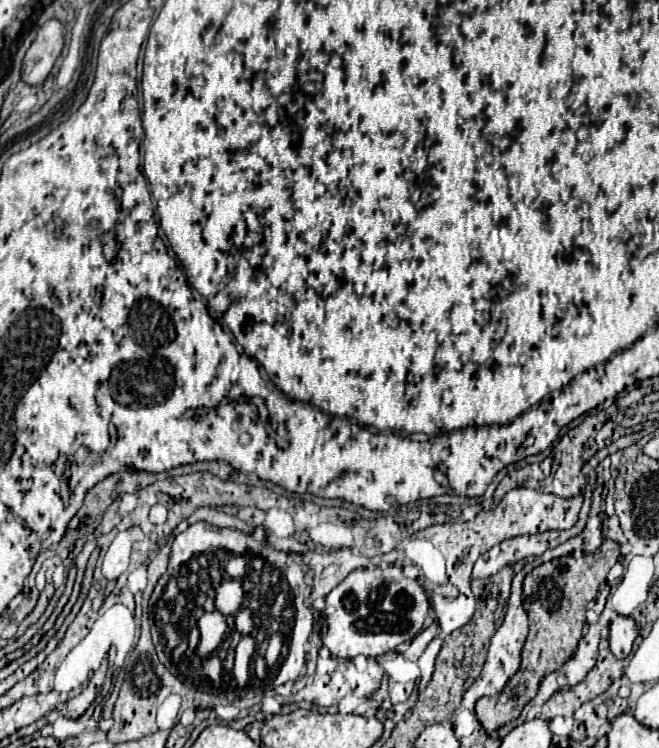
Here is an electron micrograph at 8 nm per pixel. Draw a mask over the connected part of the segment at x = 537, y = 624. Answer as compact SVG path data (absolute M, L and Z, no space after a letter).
M605 540L603 546L595 552L595 554L583 554L583 556L563 556L563 558L555 558L551 562L545 562L537 568L533 568L525 580L523 580L523 608L529 616L529 636L525 640L525 646L523 646L523 652L521 652L521 668L517 670L517 674L513 678L509 678L509 682L505 684L503 692L501 694L495 694L495 696L485 696L485 698L479 698L477 704L475 704L475 712L477 712L477 718L481 722L481 726L487 730L487 732L493 732L493 730L499 730L501 726L505 726L507 722L515 720L523 706L537 694L537 688L541 684L541 680L549 674L549 672L555 672L559 670L567 658L573 656L579 640L581 640L581 630L583 630L583 624L585 624L585 610L587 610L587 604L591 600L595 600L597 596L597 590L599 586L605 582L607 578L607 572L609 568L619 560L619 544L613 542L613 540Z

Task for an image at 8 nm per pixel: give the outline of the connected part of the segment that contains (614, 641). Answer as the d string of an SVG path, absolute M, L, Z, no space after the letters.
M615 616L609 624L609 646L617 658L625 658L631 652L633 640L637 638L637 624L631 616Z

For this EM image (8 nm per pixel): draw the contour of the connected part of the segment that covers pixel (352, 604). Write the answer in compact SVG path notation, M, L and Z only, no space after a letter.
M399 566L359 568L327 594L323 608L327 632L321 640L335 658L355 658L359 654L381 656L397 650L399 644L411 642L421 632L427 610L427 592L417 580L407 578Z

